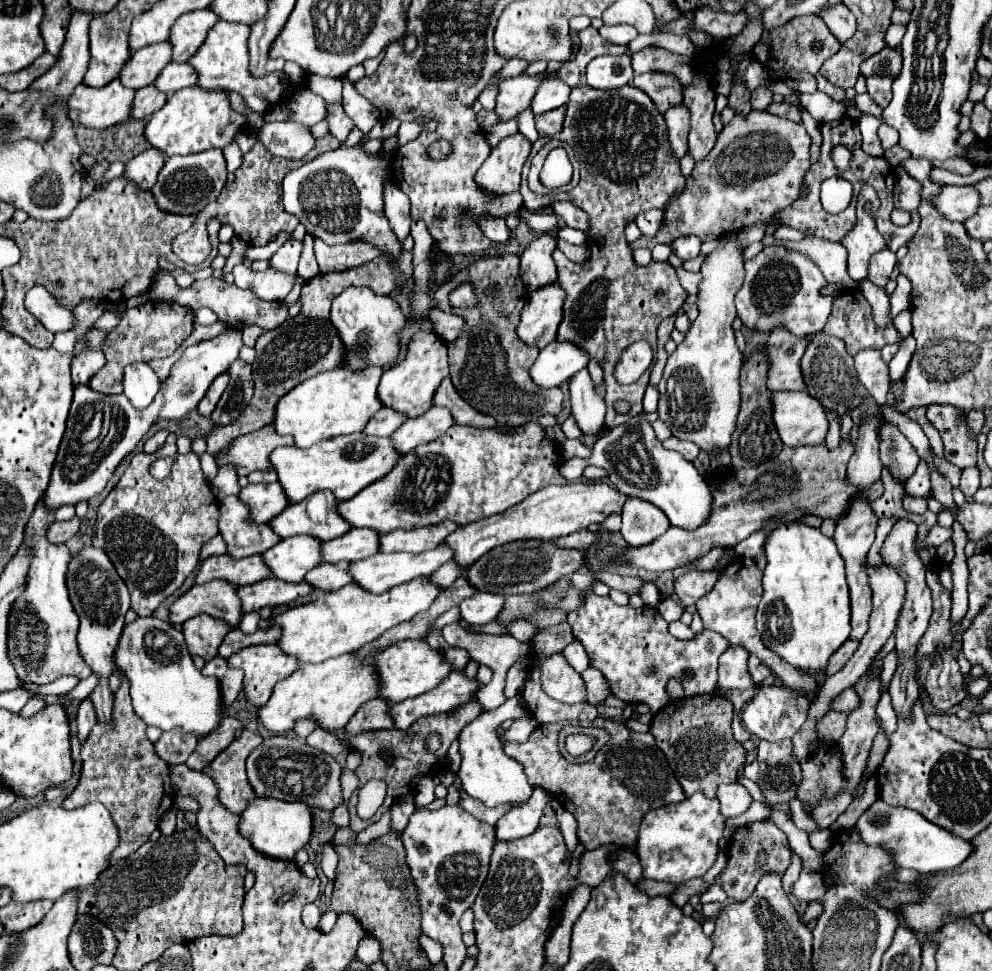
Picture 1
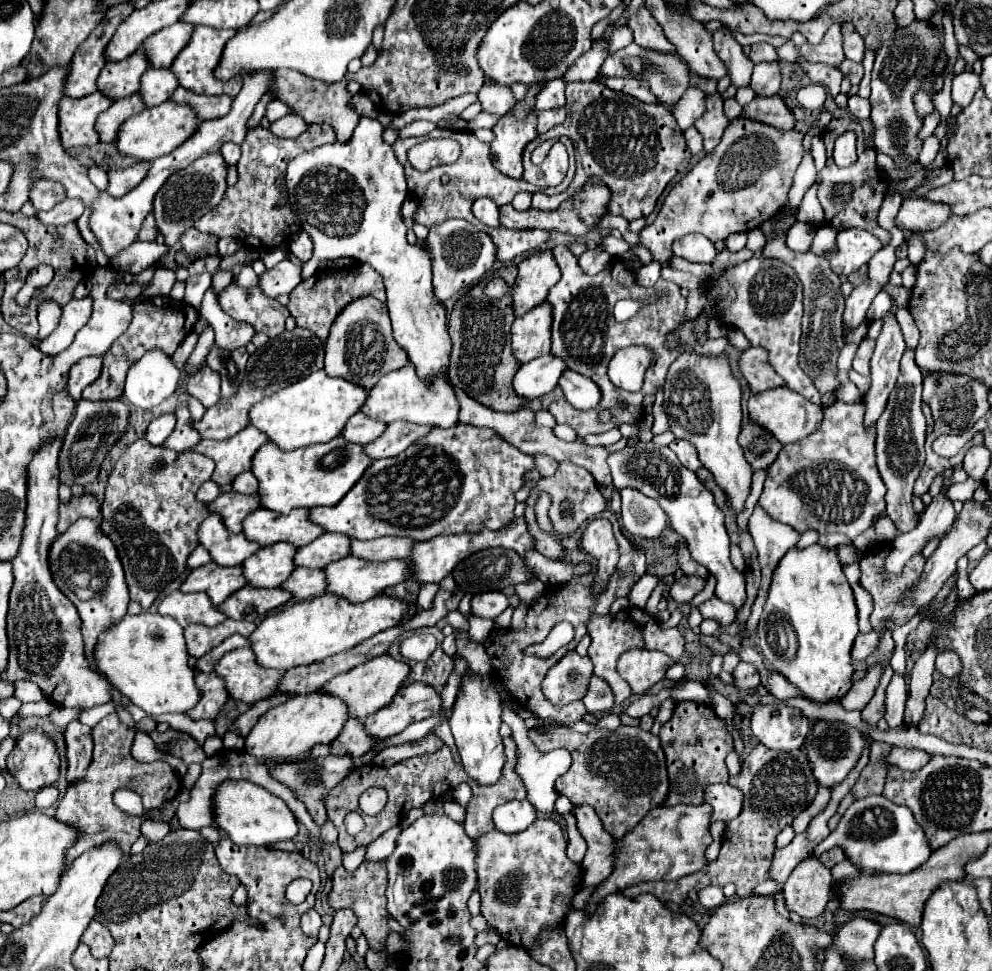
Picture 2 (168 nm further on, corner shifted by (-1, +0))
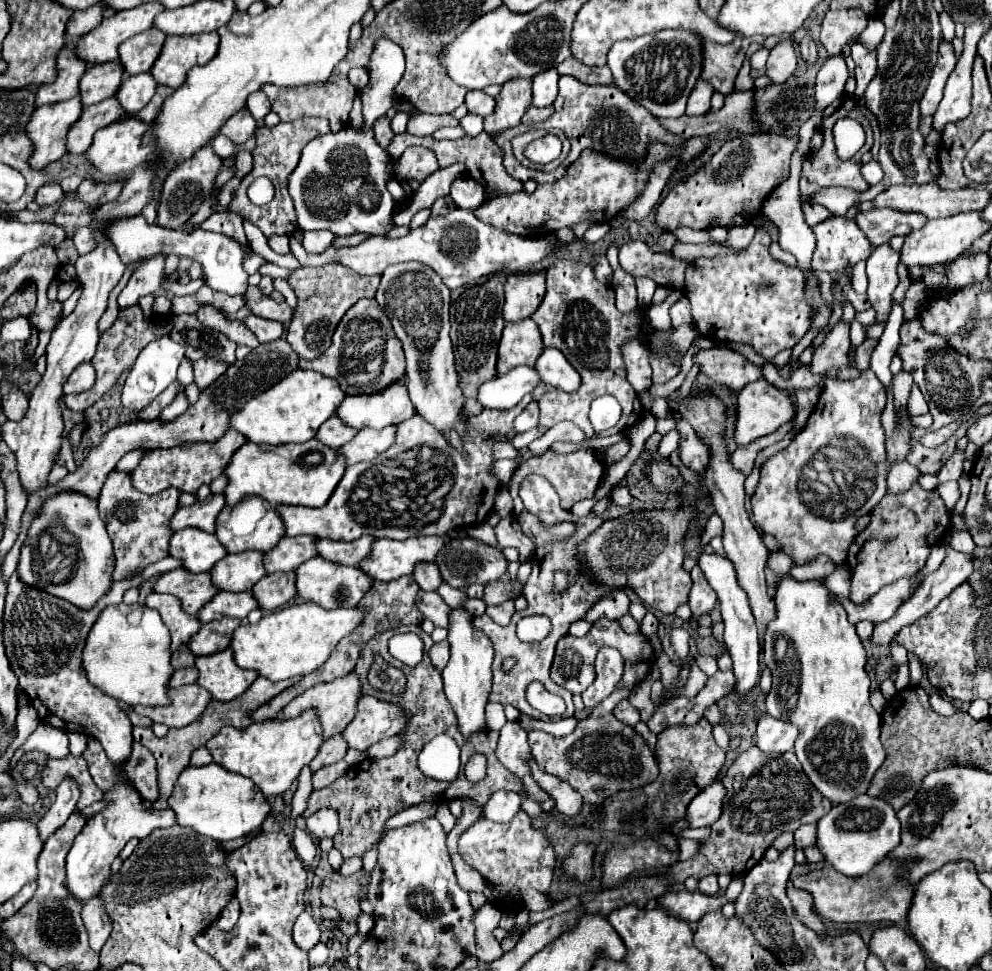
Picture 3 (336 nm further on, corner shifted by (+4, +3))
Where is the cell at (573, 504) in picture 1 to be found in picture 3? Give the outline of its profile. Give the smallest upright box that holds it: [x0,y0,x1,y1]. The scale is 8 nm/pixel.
[358,536,448,582]

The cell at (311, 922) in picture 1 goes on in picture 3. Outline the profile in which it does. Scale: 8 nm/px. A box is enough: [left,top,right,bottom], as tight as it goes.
[292,912,320,952]

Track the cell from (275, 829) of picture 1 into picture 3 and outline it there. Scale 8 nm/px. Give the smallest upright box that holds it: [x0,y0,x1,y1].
[168,762,270,842]

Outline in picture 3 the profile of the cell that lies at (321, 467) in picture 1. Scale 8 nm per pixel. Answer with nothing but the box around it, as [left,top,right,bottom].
[224,440,344,508]

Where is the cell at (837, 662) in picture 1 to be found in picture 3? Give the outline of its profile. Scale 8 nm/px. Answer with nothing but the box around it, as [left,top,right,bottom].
[872,544,974,644]

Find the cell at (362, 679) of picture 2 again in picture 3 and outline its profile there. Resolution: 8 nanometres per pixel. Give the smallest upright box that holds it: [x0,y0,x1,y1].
[276,674,362,740]

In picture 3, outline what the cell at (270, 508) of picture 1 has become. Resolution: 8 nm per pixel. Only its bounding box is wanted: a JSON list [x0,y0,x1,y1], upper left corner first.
[168,494,224,534]

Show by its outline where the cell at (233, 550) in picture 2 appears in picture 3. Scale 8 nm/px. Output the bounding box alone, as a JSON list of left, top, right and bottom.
[170,530,226,574]

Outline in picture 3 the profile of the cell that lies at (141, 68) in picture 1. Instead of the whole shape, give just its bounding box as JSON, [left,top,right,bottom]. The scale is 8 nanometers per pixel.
[80,62,122,104]

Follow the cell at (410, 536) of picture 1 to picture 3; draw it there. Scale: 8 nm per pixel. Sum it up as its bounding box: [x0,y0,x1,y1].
[316,538,374,566]

